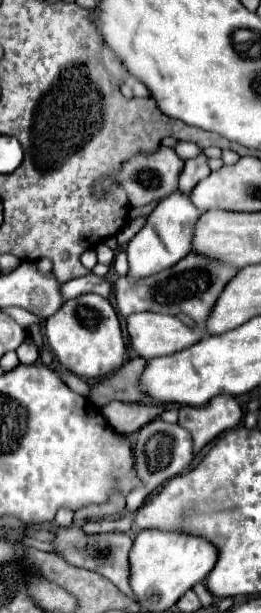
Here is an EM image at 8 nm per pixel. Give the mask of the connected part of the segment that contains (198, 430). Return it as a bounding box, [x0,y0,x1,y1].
[179,394,243,452]

